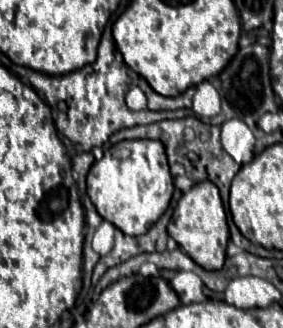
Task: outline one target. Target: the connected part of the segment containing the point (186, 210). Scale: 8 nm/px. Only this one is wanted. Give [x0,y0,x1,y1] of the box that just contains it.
[167,182,229,270]

